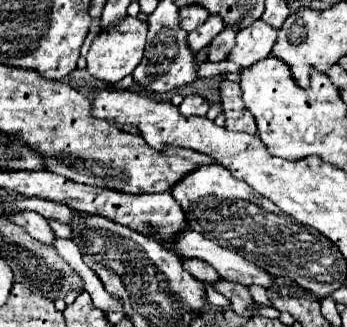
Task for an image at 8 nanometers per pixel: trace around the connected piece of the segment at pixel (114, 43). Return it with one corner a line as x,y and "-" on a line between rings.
126,17
120,25
116,25
116,29
100,31
96,39
92,41
92,47
86,55
88,73
94,79
104,81
104,83
116,83
124,79
126,75
130,75
142,59
144,45
146,45
146,31
148,31
148,25
136,17

